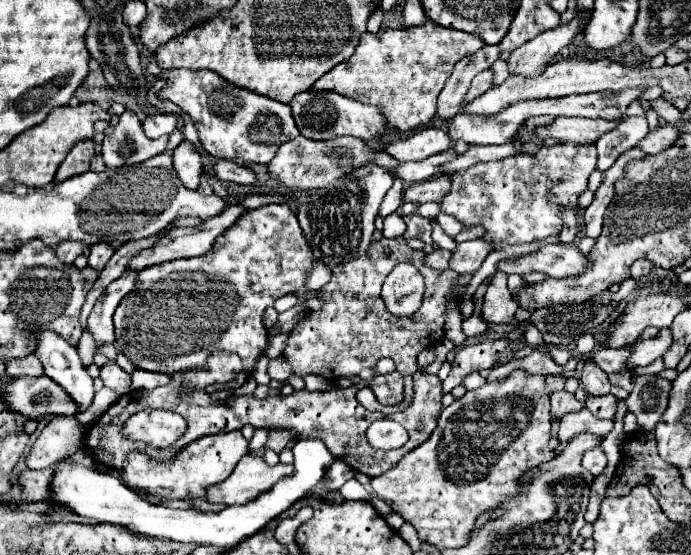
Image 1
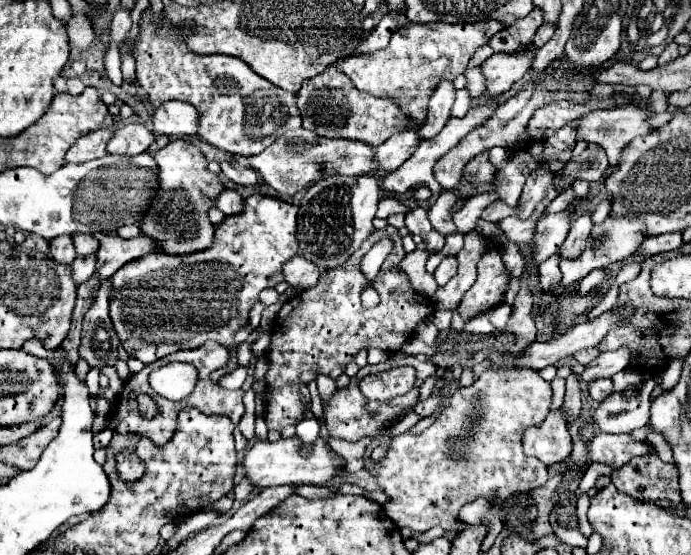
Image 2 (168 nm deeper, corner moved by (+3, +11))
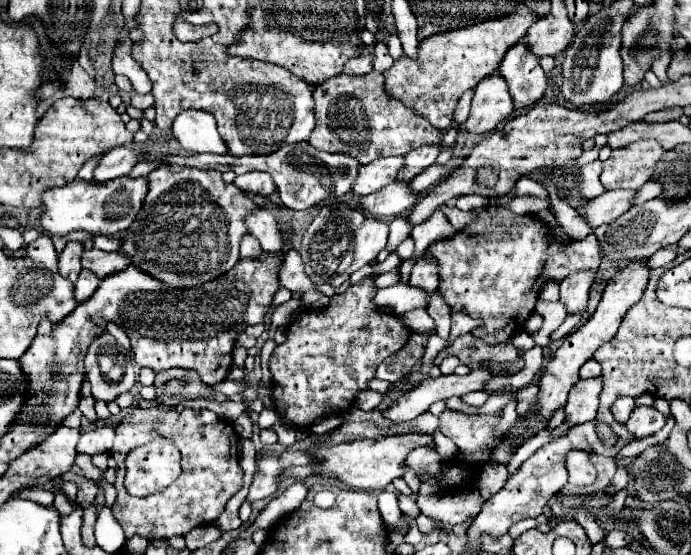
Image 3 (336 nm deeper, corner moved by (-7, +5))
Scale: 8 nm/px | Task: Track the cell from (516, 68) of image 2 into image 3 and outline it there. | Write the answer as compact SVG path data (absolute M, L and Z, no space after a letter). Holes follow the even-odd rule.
M499 73L489 75L475 87L469 119L465 121L467 133L487 133L497 129L513 113L513 101L507 83Z

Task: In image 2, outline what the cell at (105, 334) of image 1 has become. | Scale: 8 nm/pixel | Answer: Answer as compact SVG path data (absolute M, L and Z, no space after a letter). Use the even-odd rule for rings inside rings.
M111 279L101 281L97 297L83 319L79 353L91 367L113 365L117 359L119 339L109 317L109 293L113 291Z

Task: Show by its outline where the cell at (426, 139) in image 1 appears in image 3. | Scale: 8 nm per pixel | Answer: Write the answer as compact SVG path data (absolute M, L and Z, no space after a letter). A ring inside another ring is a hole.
M381 157L367 165L359 165L359 175L351 191L355 195L369 195L383 189L385 185L395 181L401 169L401 163L403 163L403 157Z

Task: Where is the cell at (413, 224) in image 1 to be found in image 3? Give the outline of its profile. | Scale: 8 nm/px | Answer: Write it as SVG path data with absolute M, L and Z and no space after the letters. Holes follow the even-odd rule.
M425 253L423 259L419 259L413 269L411 269L411 279L409 279L411 287L419 287L421 291L427 293L427 303L431 301L433 291L437 289L439 277L437 277L437 265L435 259L429 259L429 255Z

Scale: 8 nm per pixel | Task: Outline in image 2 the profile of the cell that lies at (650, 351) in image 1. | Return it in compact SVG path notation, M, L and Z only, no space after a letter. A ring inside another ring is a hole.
M625 347L601 353L595 361L591 361L587 365L587 369L581 373L581 379L593 381L597 377L611 377L611 375L623 371L631 359L633 359L633 351L629 351Z

